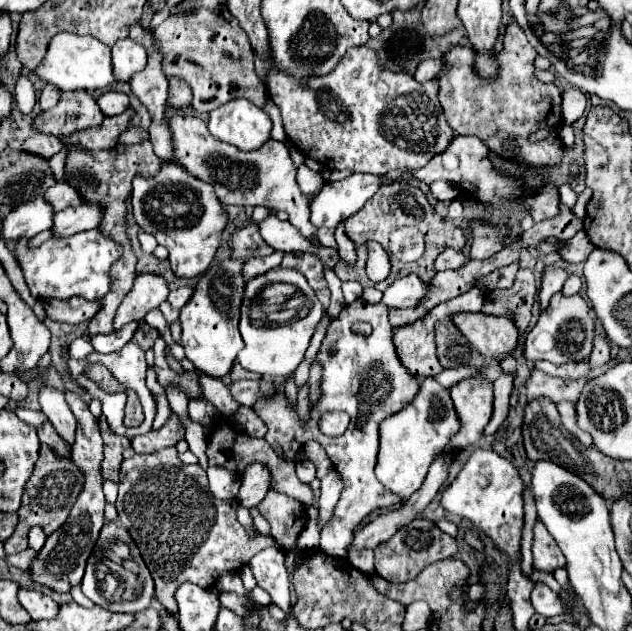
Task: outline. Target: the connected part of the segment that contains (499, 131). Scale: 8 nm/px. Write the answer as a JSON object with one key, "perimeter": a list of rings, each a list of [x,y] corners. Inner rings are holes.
{"perimeter":[[[511,21],[505,29],[505,49],[497,55],[501,73],[497,79],[479,79],[473,73],[473,49],[453,47],[445,57],[445,67],[439,71],[439,103],[449,125],[457,135],[475,135],[497,155],[517,159],[521,163],[539,167],[559,163],[563,157],[563,143],[555,129],[561,125],[561,95],[551,83],[541,83],[533,71],[537,51],[527,41],[523,29]],[[537,129],[551,129],[551,137],[531,143],[527,137]]]}

